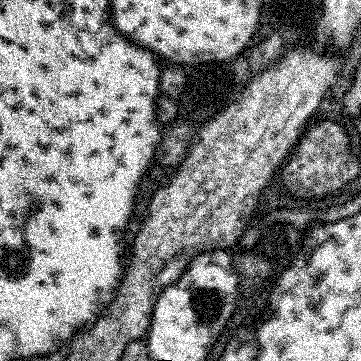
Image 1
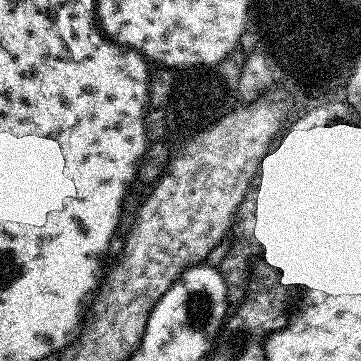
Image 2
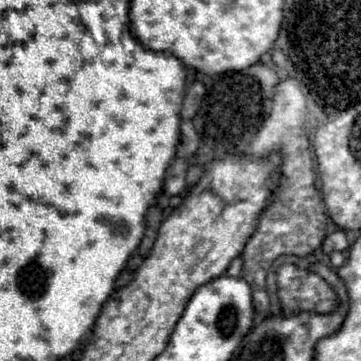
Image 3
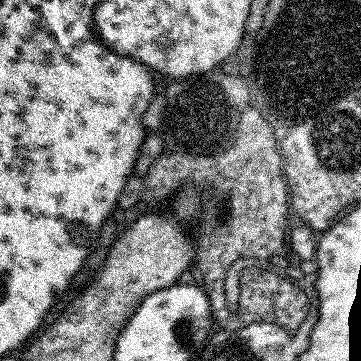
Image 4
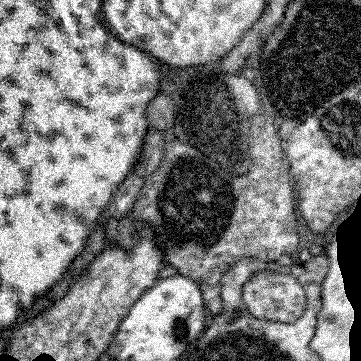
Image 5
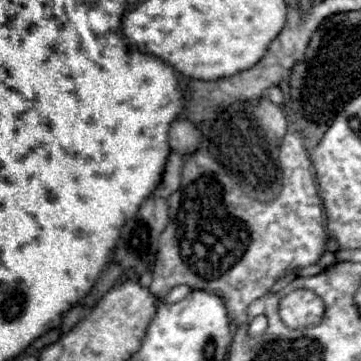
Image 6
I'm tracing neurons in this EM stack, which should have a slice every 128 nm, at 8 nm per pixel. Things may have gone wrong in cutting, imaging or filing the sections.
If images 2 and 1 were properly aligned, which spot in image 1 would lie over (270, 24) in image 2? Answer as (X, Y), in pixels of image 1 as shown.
(285, 27)

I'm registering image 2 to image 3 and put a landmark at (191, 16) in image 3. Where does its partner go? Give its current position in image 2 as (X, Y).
(160, 14)

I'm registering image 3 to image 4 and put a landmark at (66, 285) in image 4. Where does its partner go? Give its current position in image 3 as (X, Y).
(107, 286)

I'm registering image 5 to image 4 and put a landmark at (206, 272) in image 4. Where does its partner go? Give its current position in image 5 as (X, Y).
(203, 261)

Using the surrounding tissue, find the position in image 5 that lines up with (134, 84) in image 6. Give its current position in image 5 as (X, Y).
(114, 71)

